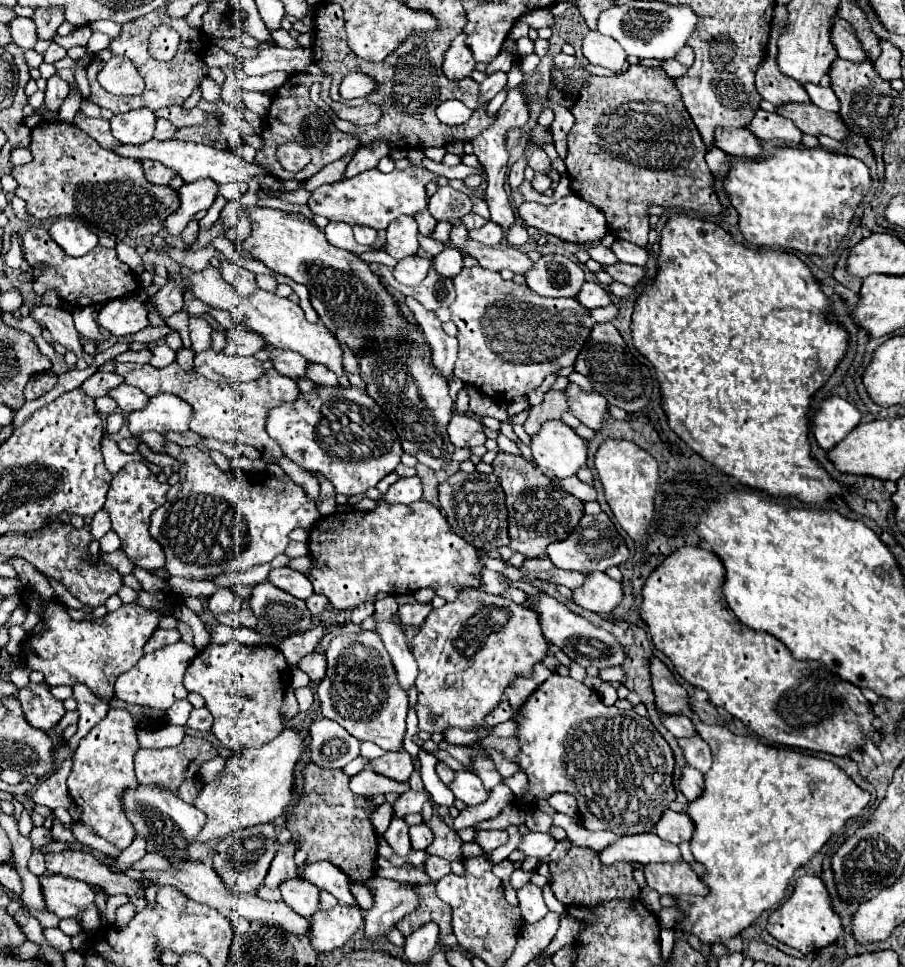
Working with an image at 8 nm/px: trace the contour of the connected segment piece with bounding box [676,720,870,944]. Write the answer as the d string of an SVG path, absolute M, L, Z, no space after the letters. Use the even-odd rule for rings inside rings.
M694 720L694 724L714 758L712 768L704 774L706 788L702 798L688 804L688 816L696 824L690 848L694 858L706 866L702 882L710 888L710 894L681 899L677 908L684 912L685 918L676 928L694 932L702 942L714 944L718 940L726 942L748 928L764 910L784 902L794 872L806 866L832 834L844 828L844 822L862 812L870 802L870 792L856 786L852 778L830 760L786 746L768 746L756 738L738 736L726 726L708 726L700 720Z

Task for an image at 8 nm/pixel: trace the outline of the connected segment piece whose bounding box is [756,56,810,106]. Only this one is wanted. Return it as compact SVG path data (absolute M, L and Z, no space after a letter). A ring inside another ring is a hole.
M770 56L758 66L756 88L764 100L776 106L790 104L790 102L810 104L810 96L802 88L802 84L798 84L796 80L790 80L788 76L782 76L782 72L778 72L776 60Z

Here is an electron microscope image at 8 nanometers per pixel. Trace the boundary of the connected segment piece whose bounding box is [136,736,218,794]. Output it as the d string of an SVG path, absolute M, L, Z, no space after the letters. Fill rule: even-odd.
M186 736L184 742L176 748L154 748L154 750L138 750L136 754L136 778L144 786L156 786L166 788L168 792L178 794L178 788L184 780L194 780L200 766L212 758L216 758L218 752L212 746L212 742L200 738L200 736Z

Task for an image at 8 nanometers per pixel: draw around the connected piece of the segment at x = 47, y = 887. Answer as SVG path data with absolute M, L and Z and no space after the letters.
M52 874L42 876L40 884L48 910L58 918L76 918L84 912L84 908L94 904L96 892L86 882L78 882L62 874Z

